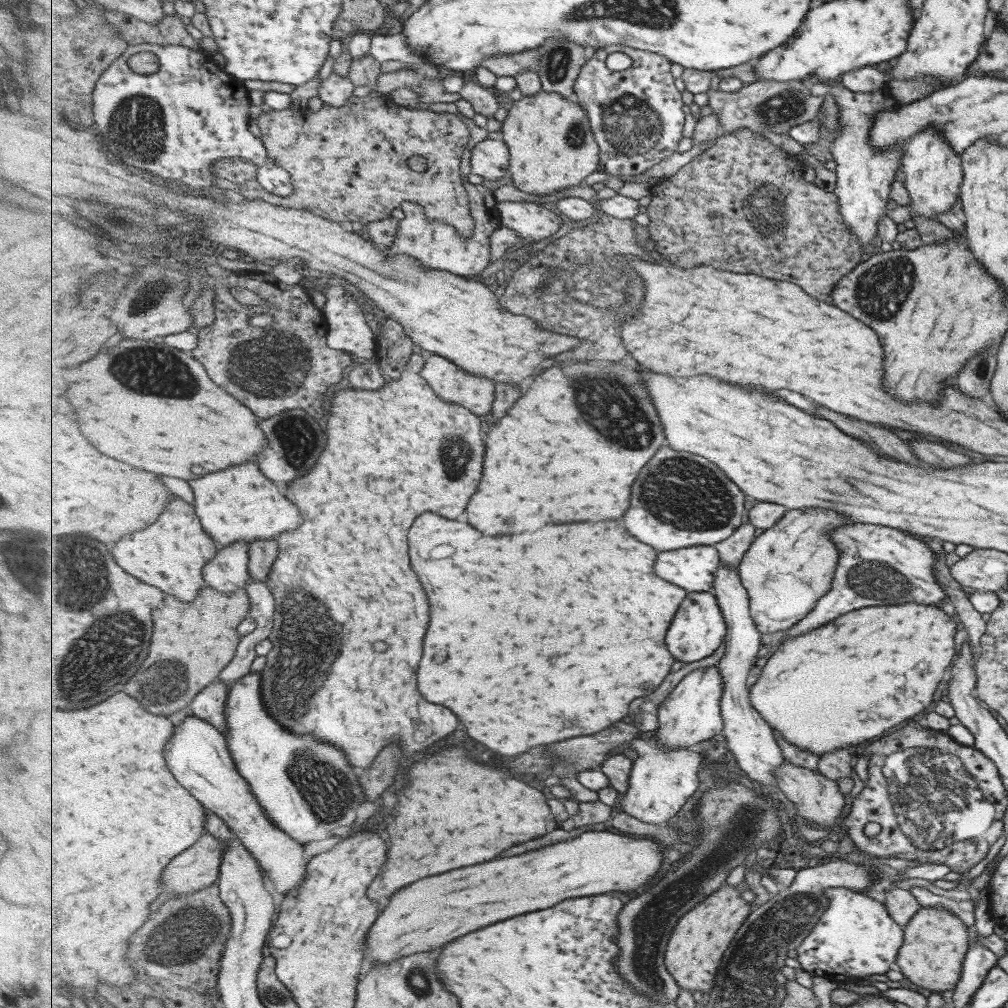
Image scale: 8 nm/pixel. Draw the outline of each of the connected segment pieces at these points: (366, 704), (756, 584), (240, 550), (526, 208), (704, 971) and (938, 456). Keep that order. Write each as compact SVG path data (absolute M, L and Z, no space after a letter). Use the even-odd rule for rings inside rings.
M422 351L412 353L406 357L401 376L397 380L388 378L388 384L382 390L373 391L359 388L339 390L333 399L328 399L331 402L331 406L329 406L331 418L329 418L327 452L321 456L321 462L317 462L313 472L309 472L301 480L295 480L287 490L289 500L293 500L293 504L297 504L301 508L301 512L305 516L305 524L297 532L289 532L289 536L281 536L281 540L278 540L278 544L281 544L281 552L279 552L279 556L271 568L273 572L269 572L269 580L267 580L268 587L275 595L277 612L275 612L274 629L270 636L274 644L273 649L266 656L266 667L262 670L262 698L265 708L287 730L291 730L299 736L315 736L321 742L341 748L345 752L349 764L353 764L355 768L359 768L359 766L369 768L375 762L375 758L391 744L407 746L409 756L405 756L405 758L411 758L411 756L423 752L425 748L433 746L435 742L443 740L445 736L451 736L459 728L459 718L449 708L427 702L417 688L417 670L419 670L419 662L423 658L423 640L425 640L425 634L427 634L427 628L431 622L431 602L429 602L429 596L409 560L409 528L413 526L415 518L425 512L435 512L439 516L455 520L467 510L469 500L477 492L477 486L481 484L481 478L483 478L483 466L485 466L483 462L485 462L487 446L485 446L485 442L481 442L483 428L481 428L480 417L464 408L465 406L441 399L428 381L421 376L425 363L426 358L422 355ZM461 430L469 430L469 438L473 440L473 464L467 464L467 470L463 470L463 474L451 474L445 466L443 450L447 448L447 444L451 440L457 440L457 438L461 440ZM421 732L425 732L425 738L417 738Z
M789 509L775 526L759 533L741 560L738 570L748 590L751 614L761 634L789 630L809 615L816 603L829 591L839 558L835 543L829 539L830 533L849 522L843 513L833 509Z
M235 542L231 546L219 548L219 554L209 568L205 568L205 580L219 592L233 594L247 589L249 578L249 549L247 542Z
M500 202L497 211L502 224L525 239L533 241L549 238L560 232L565 223L563 215L555 214L533 202Z
M727 882L679 919L673 935L669 938L665 965L681 988L689 989L692 993L700 992L705 998L710 995L725 953L754 909L753 904L742 898L742 892L742 888L736 888L731 882Z
M913 440L909 446L917 454L919 460L923 460L929 466L935 466L935 468L947 470L947 468L971 464L971 460L967 456L953 452L953 450L949 450L947 446L941 446L941 444L931 444L931 442L925 442L925 440Z

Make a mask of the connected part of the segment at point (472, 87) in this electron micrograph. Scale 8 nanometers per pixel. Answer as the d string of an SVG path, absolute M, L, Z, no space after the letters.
M472 76L466 78L460 94L472 105L475 113L485 117L493 116L499 107L506 104L497 96L495 90L481 86Z

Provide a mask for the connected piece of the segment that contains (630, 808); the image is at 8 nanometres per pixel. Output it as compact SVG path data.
M635 738L625 745L621 745L621 748L614 748L607 755L612 757L622 753L627 746L634 748L638 757L634 760L629 790L619 798L621 815L627 819L633 815L641 821L663 824L671 816L681 812L681 808L689 802L689 798L699 790L699 786L701 786L699 772L706 762L705 756L688 747L681 749L663 747L653 738L648 740L647 738Z

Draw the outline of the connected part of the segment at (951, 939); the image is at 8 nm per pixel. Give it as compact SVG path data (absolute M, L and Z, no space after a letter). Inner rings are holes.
M920 907L902 931L903 943L894 966L911 984L930 992L952 990L959 980L962 962L967 952L967 930L957 918L942 909Z

